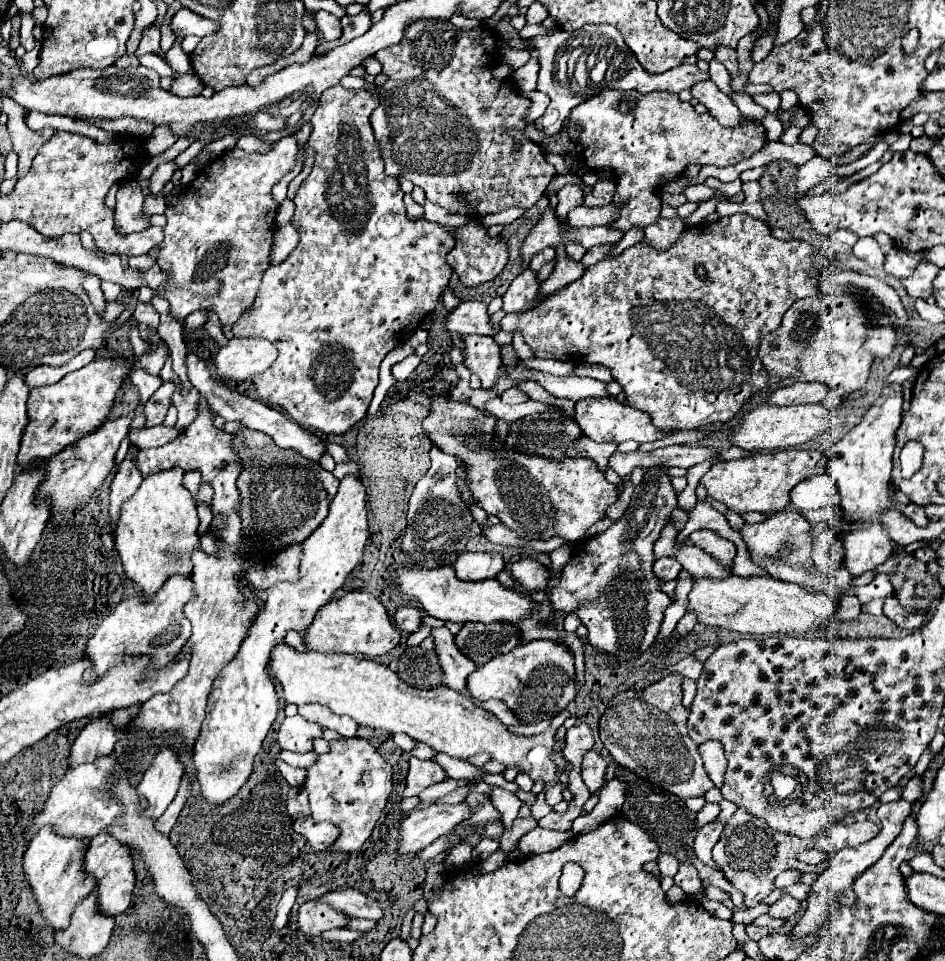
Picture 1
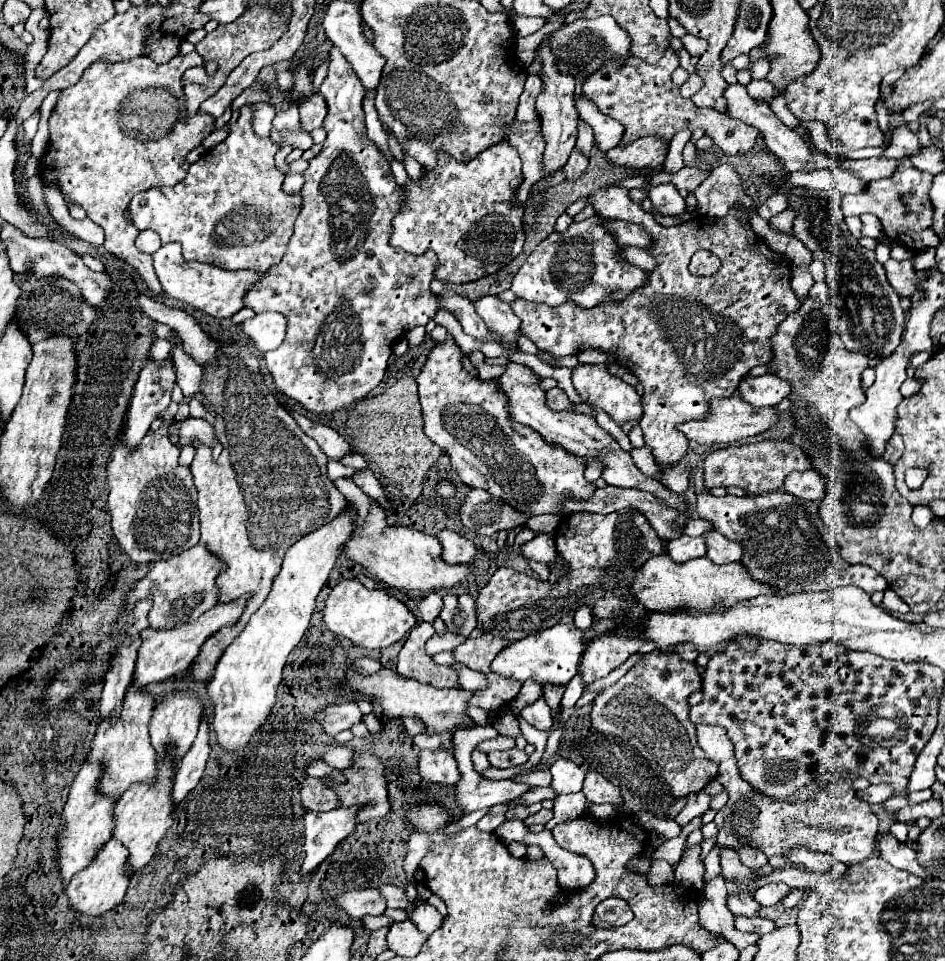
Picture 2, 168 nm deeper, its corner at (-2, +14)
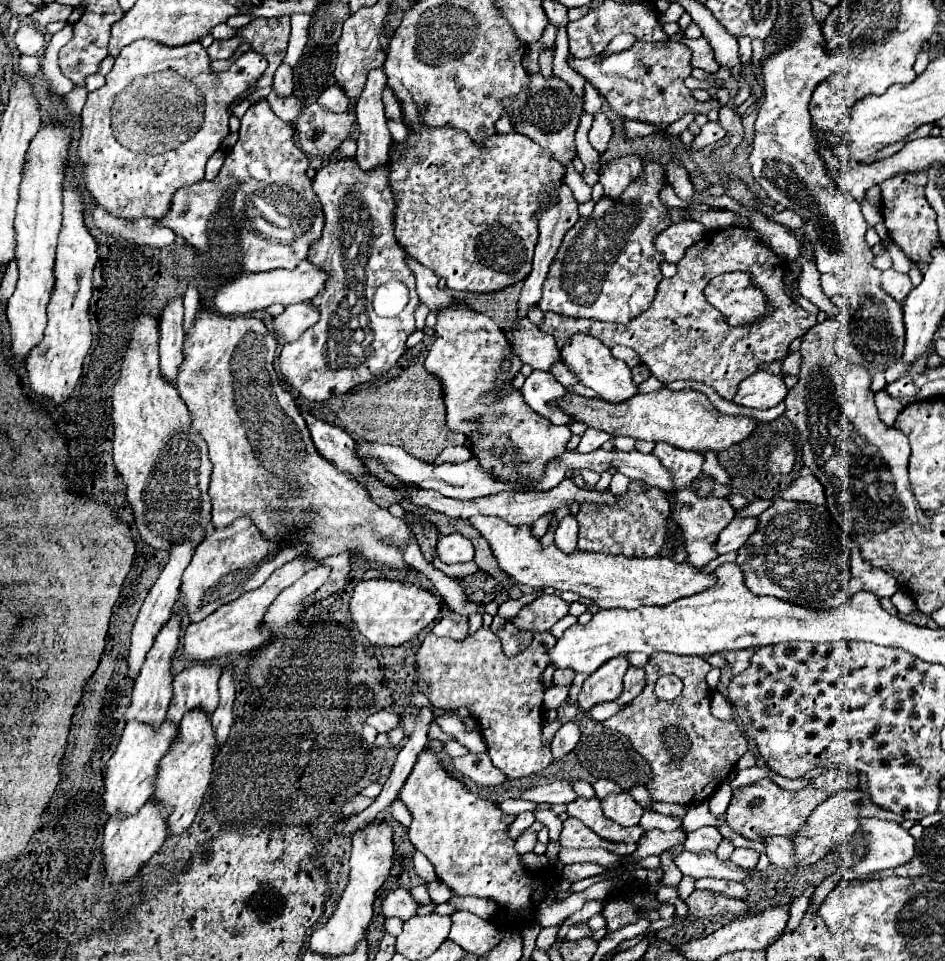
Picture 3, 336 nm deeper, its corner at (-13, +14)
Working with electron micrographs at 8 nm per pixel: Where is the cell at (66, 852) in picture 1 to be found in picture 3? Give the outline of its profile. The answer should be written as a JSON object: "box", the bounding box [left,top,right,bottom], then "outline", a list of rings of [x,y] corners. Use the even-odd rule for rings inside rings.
{"box":[104,722,176,818],"outline":[[[130,722],[124,728],[122,738],[118,740],[114,754],[106,762],[106,776],[104,776],[104,814],[108,818],[112,816],[132,816],[136,814],[150,798],[152,794],[152,780],[156,774],[158,760],[162,754],[166,754],[172,738],[176,736],[176,726],[168,726],[168,722],[162,724],[160,732],[152,730],[152,726],[144,726],[142,722]]]}

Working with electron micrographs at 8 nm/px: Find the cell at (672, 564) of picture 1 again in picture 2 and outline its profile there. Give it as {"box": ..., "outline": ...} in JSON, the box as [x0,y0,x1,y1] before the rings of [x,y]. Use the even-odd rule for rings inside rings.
{"box":[667,534,707,562],"outline":[[[683,534],[681,538],[675,538],[675,540],[669,542],[667,552],[675,562],[687,562],[691,558],[705,556],[707,554],[707,544],[705,544],[705,538],[701,536],[691,537]]]}

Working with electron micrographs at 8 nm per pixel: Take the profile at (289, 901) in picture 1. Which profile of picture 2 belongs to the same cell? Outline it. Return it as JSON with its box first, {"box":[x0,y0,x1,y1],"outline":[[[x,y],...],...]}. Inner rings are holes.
{"box":[301,806,361,876],"outline":[[[361,806],[335,808],[329,812],[307,812],[305,814],[305,862],[301,876],[317,868],[347,836],[355,832],[357,812]]]}

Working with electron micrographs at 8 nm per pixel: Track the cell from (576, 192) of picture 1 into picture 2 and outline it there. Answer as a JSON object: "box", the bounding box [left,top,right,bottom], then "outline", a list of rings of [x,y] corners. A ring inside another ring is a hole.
{"box":[563,148,589,180],"outline":[[[573,148],[571,158],[569,158],[567,166],[563,168],[563,172],[567,174],[567,180],[577,180],[577,178],[585,172],[587,164],[589,164],[589,158],[587,158],[587,156],[583,156],[577,148]]]}

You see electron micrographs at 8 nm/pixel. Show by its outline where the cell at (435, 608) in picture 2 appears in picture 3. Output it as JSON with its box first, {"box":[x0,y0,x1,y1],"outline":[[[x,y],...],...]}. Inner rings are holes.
{"box":[432,610,468,640],"outline":[[[448,610],[442,616],[442,620],[438,620],[434,624],[432,632],[436,636],[448,636],[448,638],[454,638],[454,640],[464,640],[468,636],[468,618]]]}

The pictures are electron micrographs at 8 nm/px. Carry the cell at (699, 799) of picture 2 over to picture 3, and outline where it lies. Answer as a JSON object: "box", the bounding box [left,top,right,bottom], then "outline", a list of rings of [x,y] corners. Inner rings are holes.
{"box":[660,844,684,886],"outline":[[[678,844],[678,846],[672,846],[672,848],[668,848],[668,850],[664,850],[662,854],[660,854],[660,860],[662,860],[662,870],[664,870],[664,884],[670,884],[670,886],[678,886],[678,882],[680,882],[680,878],[682,878],[682,874],[680,874],[680,870],[678,870],[678,866],[674,864],[674,856],[676,854],[680,854],[684,850],[684,846],[682,844]]]}

